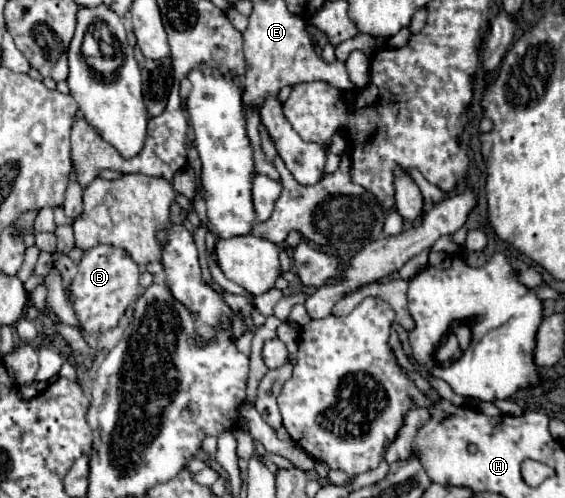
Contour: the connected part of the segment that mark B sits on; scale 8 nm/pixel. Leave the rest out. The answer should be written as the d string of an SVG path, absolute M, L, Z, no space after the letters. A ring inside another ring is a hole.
M98 245L88 249L78 265L78 275L68 287L68 291L76 297L74 309L80 317L82 327L94 333L112 329L124 315L128 303L140 295L138 279L140 279L138 265L124 249L112 245Z

